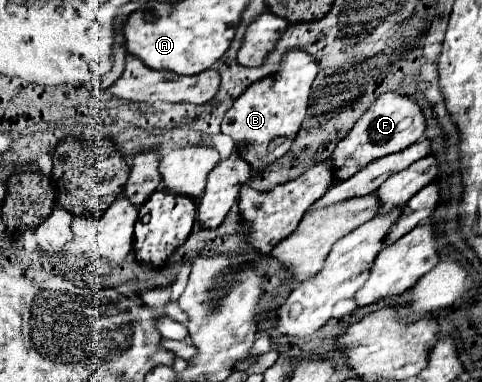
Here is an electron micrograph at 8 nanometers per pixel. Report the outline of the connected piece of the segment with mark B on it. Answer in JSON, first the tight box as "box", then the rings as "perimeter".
{"box":[221,49,319,175],"perimeter":[[[291,49],[283,53],[281,69],[269,77],[263,77],[251,83],[225,113],[221,123],[221,133],[227,133],[235,139],[235,145],[241,147],[241,155],[245,161],[253,165],[253,175],[259,175],[273,161],[283,157],[293,137],[297,135],[301,121],[307,113],[311,83],[319,71],[319,65],[313,55],[305,49]]]}

